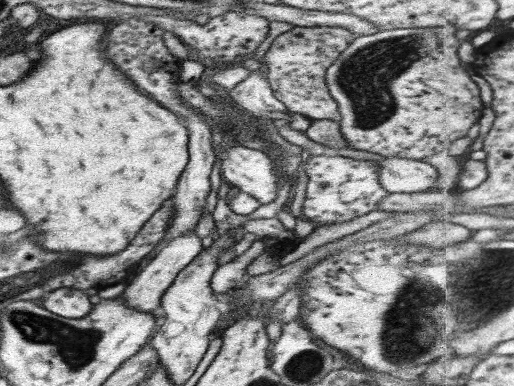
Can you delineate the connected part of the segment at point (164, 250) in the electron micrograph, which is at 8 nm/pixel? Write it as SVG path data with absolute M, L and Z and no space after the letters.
M194 228L188 233L174 236L161 246L146 266L135 274L129 284L125 284L125 288L120 295L123 302L133 310L151 313L160 304L163 291L172 283L175 275L201 251L200 238L195 234Z

